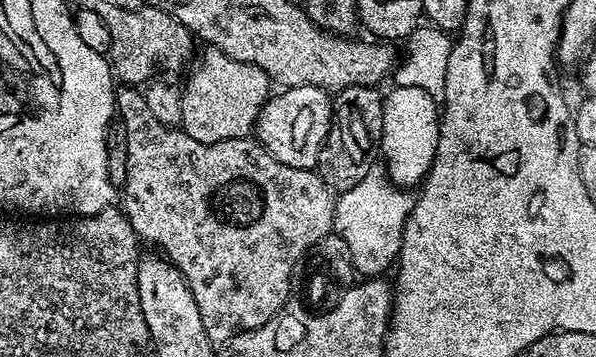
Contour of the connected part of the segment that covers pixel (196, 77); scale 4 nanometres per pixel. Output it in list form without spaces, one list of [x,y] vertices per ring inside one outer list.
[[[208,47],[205,50],[196,65],[196,70],[189,75],[188,82],[182,85],[180,99],[183,131],[190,135],[190,139],[198,139],[198,143],[218,143],[226,139],[248,137],[255,130],[260,112],[270,98],[270,80],[258,67],[230,59],[220,49]]]

